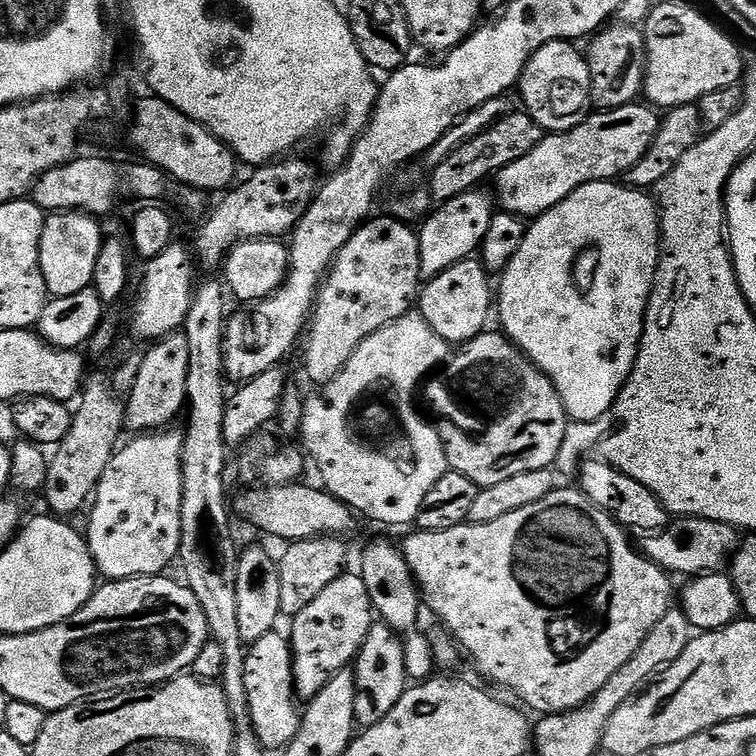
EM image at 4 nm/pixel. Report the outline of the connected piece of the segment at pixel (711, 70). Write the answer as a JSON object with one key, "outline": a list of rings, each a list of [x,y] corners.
{"outline":[[[657,3],[642,25],[642,96],[657,109],[667,110],[683,104],[696,104],[706,94],[714,94],[714,90],[737,87],[745,75],[746,63],[740,57],[741,45],[719,23],[713,22],[697,8],[691,8],[688,4]]]}

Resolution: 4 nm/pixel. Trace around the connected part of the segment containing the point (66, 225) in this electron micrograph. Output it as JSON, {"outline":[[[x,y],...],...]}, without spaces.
{"outline":[[[53,212],[44,221],[40,239],[40,269],[48,287],[49,297],[78,294],[78,290],[92,287],[94,262],[104,244],[105,233],[100,233],[101,221],[87,212]]]}

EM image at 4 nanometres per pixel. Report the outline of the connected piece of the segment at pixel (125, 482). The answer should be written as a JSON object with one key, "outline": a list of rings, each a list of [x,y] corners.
{"outline":[[[157,430],[147,434],[137,435],[128,445],[120,446],[112,456],[112,461],[106,466],[105,473],[96,486],[94,499],[91,501],[92,513],[88,516],[88,532],[86,539],[88,549],[96,563],[97,573],[108,580],[125,580],[131,576],[158,576],[165,571],[168,563],[175,561],[180,554],[180,531],[182,530],[182,448],[184,446],[183,435],[179,431]]]}

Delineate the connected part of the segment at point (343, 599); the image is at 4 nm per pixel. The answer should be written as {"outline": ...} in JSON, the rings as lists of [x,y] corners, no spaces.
{"outline":[[[345,574],[339,576],[310,606],[306,606],[291,621],[292,632],[290,631],[290,656],[292,652],[292,680],[296,683],[296,692],[303,698],[310,698],[336,672],[342,671],[343,668],[349,667],[356,660],[360,648],[366,642],[367,632],[370,631],[374,623],[374,609],[370,602],[370,594],[366,590],[366,582],[359,574]]]}

